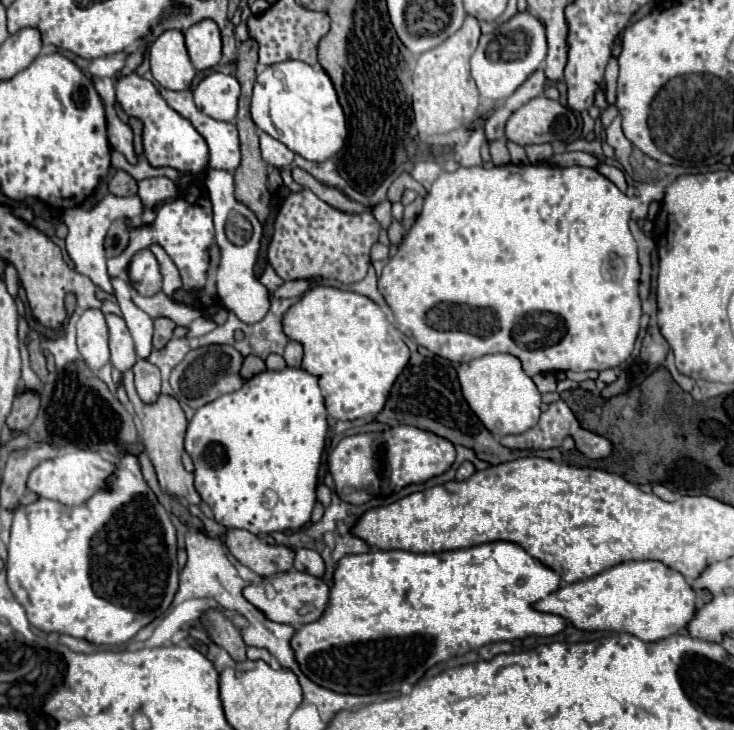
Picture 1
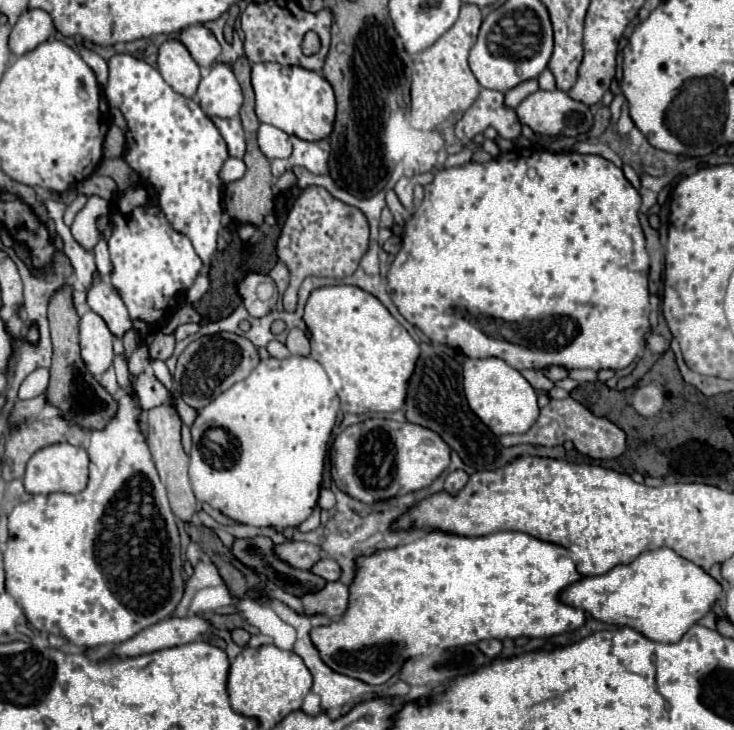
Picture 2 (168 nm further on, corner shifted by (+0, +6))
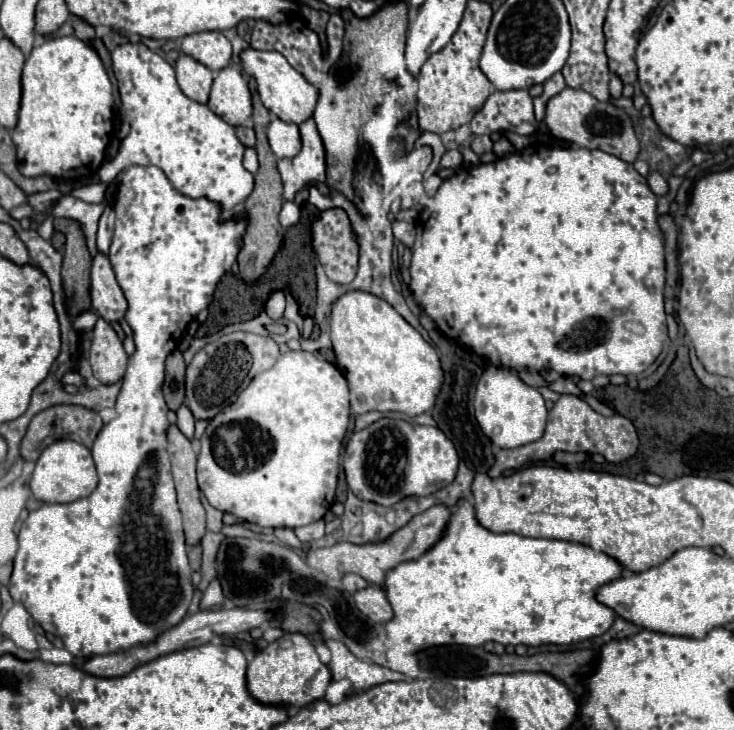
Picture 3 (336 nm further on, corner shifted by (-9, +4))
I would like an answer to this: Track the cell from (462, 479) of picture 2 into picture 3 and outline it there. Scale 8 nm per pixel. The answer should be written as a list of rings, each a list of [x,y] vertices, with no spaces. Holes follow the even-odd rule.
[[[460,500],[452,512],[444,536],[434,544],[434,548],[422,554],[418,560],[402,562],[386,574],[384,592],[394,608],[394,618],[384,628],[390,640],[416,646],[482,646],[488,640],[504,646],[576,644],[602,636],[612,626],[616,612],[596,600],[596,590],[622,574],[624,566],[616,558],[610,558],[608,554],[592,550],[584,544],[490,532],[476,520],[472,504],[468,500]]]

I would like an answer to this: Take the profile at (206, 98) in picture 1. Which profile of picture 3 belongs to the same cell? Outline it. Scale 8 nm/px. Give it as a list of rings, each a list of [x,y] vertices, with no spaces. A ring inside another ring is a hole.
[[[226,66],[214,76],[208,106],[216,116],[232,126],[240,126],[252,114],[252,96],[248,82],[236,66]]]

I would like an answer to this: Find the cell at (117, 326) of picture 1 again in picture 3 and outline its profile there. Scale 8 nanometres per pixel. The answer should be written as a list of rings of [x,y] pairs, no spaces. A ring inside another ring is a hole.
[[[98,252],[92,260],[92,284],[90,284],[92,308],[108,322],[118,322],[128,310],[128,302],[120,286],[116,284],[110,260],[106,254]]]

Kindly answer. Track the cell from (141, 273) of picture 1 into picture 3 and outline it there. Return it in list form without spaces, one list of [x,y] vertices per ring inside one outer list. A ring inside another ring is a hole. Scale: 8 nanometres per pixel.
[[[128,166],[122,174],[120,180],[120,188],[118,188],[118,196],[114,202],[116,208],[116,226],[114,226],[114,238],[110,244],[110,264],[116,272],[116,280],[128,300],[128,310],[126,310],[126,322],[132,328],[134,334],[134,344],[136,350],[130,356],[128,362],[128,370],[124,374],[122,380],[122,388],[116,400],[116,418],[112,418],[96,436],[94,446],[92,446],[92,458],[96,462],[96,468],[100,468],[100,482],[98,488],[86,496],[80,498],[72,504],[42,504],[38,510],[30,512],[28,518],[22,522],[22,528],[18,532],[18,554],[14,558],[14,572],[8,584],[10,596],[14,598],[14,602],[22,602],[24,608],[32,614],[34,622],[38,622],[46,632],[62,638],[64,648],[74,654],[74,656],[96,656],[96,654],[112,654],[112,652],[124,652],[132,646],[138,644],[150,644],[154,642],[162,632],[166,632],[168,628],[176,626],[182,622],[182,618],[188,612],[192,594],[194,594],[194,586],[192,586],[192,570],[188,566],[188,554],[186,554],[186,542],[184,542],[184,532],[182,532],[182,518],[180,518],[180,510],[176,504],[176,490],[174,490],[174,480],[170,474],[170,460],[168,460],[168,452],[166,452],[166,430],[168,430],[168,406],[164,402],[162,396],[162,382],[164,382],[164,362],[166,356],[172,354],[186,330],[186,326],[196,320],[196,316],[208,308],[214,300],[214,290],[218,286],[218,282],[222,280],[222,276],[232,268],[232,264],[236,262],[236,256],[240,252],[240,244],[248,226],[246,218],[228,218],[222,220],[222,210],[220,204],[208,200],[208,198],[190,198],[184,196],[180,192],[176,192],[176,188],[172,186],[172,182],[166,178],[166,174],[156,168],[156,166]]]

